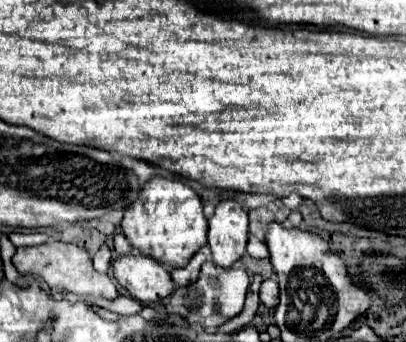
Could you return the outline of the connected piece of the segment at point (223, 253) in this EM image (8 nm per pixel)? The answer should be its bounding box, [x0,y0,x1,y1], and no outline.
[208,199,248,267]

